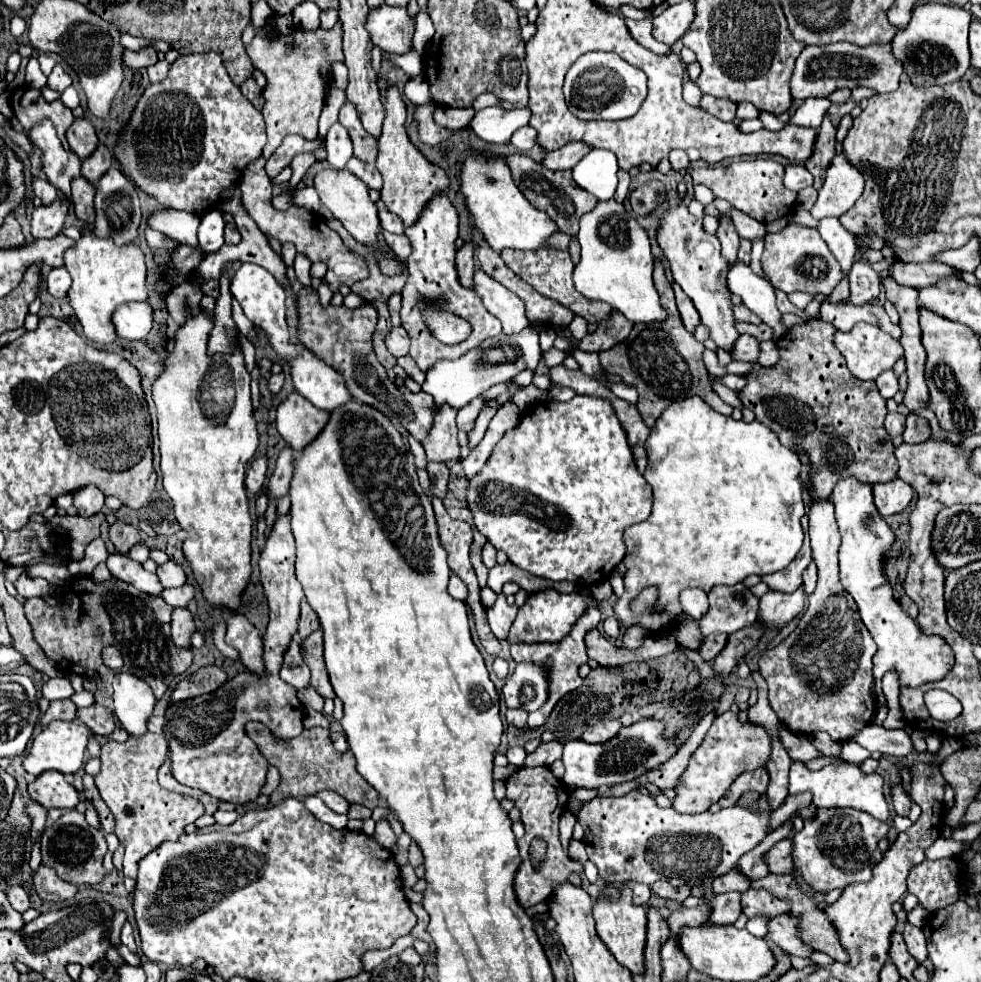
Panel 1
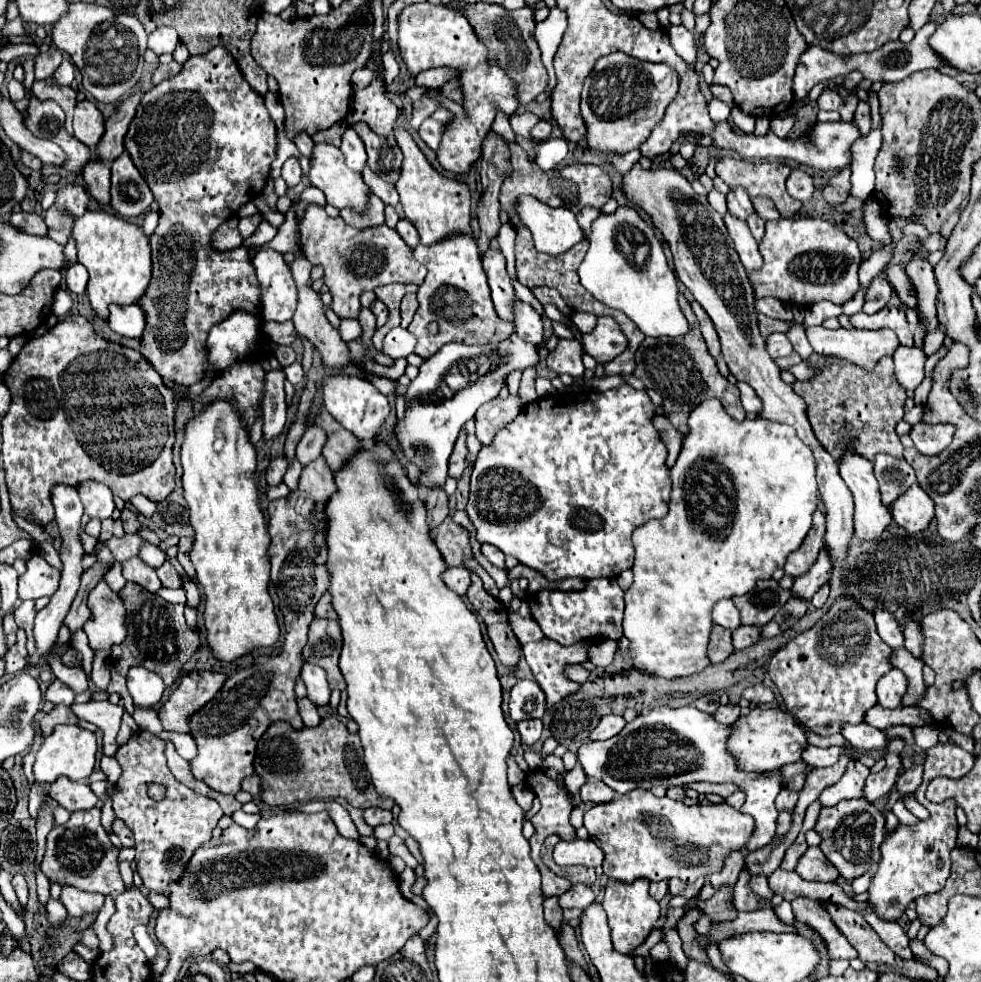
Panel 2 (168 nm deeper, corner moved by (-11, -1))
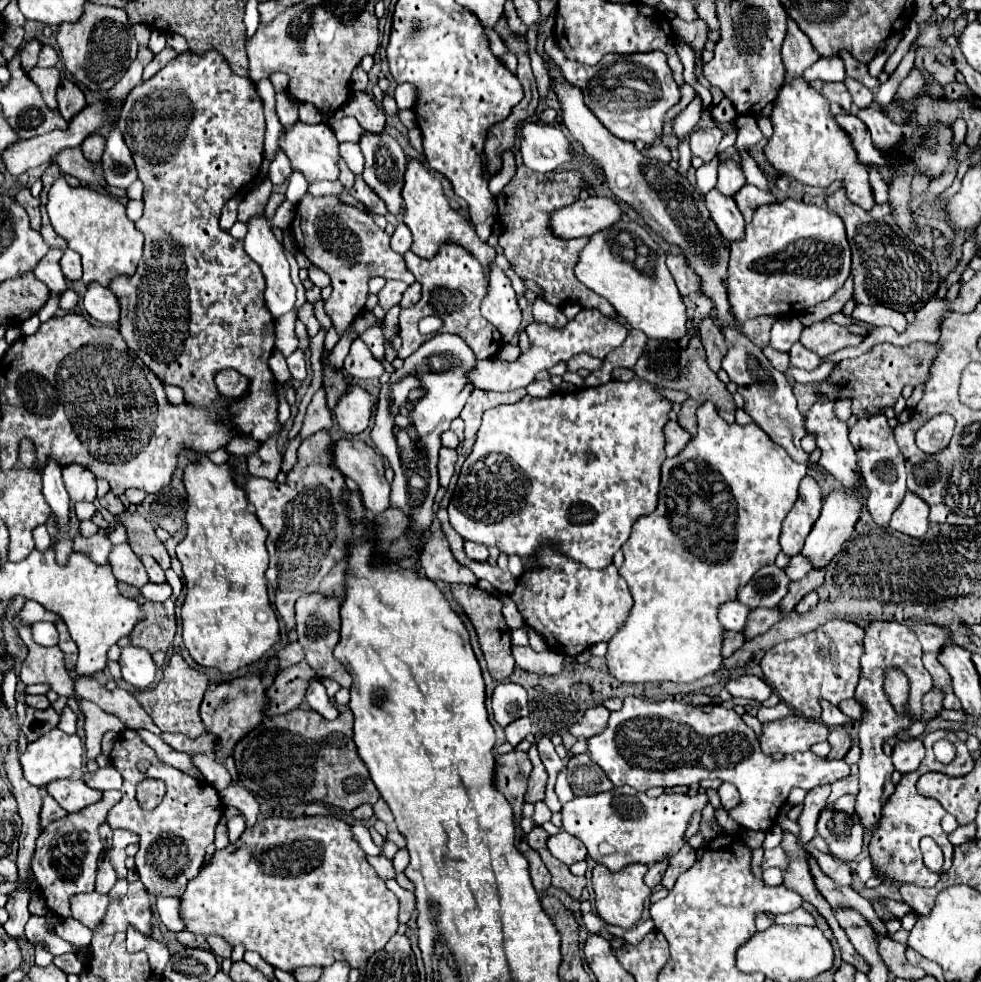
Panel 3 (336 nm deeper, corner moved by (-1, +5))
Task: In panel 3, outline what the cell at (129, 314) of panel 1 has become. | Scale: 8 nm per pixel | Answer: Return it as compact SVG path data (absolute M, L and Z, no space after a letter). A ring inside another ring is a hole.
M100 284L86 286L84 308L94 320L98 320L102 324L116 324L120 318L120 306L118 306L114 292Z

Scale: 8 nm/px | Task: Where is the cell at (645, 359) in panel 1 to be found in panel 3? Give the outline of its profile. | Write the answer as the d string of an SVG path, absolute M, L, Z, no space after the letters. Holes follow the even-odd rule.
M696 334L692 336L688 348L684 348L684 350L678 348L678 342L672 342L672 340L648 340L646 352L636 362L634 372L636 372L638 378L644 378L644 380L648 380L648 382L652 382L656 386L670 388L670 390L686 390L690 394L690 400L686 400L682 404L682 412L678 414L678 422L692 436L696 436L696 410L706 400L714 402L716 408L718 408L718 412L720 412L720 416L726 422L734 424L736 406L734 406L732 394L726 390L726 384L720 382L720 378L716 376L716 372L712 372L710 366L706 364L706 354L704 354L702 342L700 342L700 338Z

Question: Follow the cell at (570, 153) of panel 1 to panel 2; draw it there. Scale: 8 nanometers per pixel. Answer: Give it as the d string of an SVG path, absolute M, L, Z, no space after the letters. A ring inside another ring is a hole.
M624 52L602 56L582 88L580 110L588 124L586 150L592 154L624 154L634 150L658 124L676 90L678 76L664 64L642 62Z

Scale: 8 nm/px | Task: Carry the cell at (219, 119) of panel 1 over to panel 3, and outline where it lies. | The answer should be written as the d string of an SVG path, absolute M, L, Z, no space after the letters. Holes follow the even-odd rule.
M216 50L202 56L184 52L126 96L116 126L132 150L138 178L144 182L144 214L136 222L136 228L146 238L144 256L134 276L118 276L110 282L110 290L120 302L118 332L162 384L184 390L186 402L206 410L222 404L228 410L232 430L266 442L282 430L278 422L276 380L268 364L276 336L274 316L270 316L262 300L266 288L262 270L246 256L242 240L222 232L218 224L222 206L256 178L262 164L266 124L256 84L250 78L236 76L226 58ZM202 344L212 348L210 354L202 354ZM224 368L234 368L246 376L248 392L244 398L232 400L220 396L214 376Z

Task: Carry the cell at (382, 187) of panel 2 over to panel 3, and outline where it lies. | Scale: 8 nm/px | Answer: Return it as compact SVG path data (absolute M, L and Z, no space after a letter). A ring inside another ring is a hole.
M356 176L356 182L354 182L354 186L350 188L350 194L352 194L358 202L362 202L362 204L368 208L368 212L380 214L380 216L386 214L386 204L382 204L382 200L370 190L370 186L366 186L366 182L362 180L362 176Z

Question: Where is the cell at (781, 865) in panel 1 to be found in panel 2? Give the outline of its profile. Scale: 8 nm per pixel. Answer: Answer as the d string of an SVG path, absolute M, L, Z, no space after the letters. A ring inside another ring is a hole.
M810 846L798 860L796 866L798 876L804 880L818 880L818 882L834 882L838 878L838 870L824 858L818 846Z

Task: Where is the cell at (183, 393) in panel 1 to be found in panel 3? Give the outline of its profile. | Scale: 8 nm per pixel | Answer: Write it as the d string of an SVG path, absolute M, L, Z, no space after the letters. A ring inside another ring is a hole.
M204 456L204 460L184 470L184 484L188 492L188 532L176 546L176 558L180 560L186 578L186 600L180 612L184 646L198 666L218 668L222 674L232 674L252 662L258 662L274 644L280 642L280 624L270 606L264 576L268 568L268 552L264 546L268 532L258 522L256 514L252 514L244 490L234 484L228 464L214 466Z

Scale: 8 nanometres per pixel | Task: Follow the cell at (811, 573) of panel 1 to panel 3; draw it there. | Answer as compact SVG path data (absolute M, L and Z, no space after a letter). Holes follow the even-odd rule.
M810 592L810 594L806 594L800 602L798 602L798 606L794 608L798 614L804 614L804 612L808 612L810 608L814 608L818 604L818 594L816 592Z

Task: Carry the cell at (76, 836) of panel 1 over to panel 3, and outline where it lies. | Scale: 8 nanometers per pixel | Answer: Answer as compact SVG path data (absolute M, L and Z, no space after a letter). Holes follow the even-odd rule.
M106 790L104 798L80 812L66 814L62 820L56 820L44 828L38 836L36 852L32 860L32 874L40 884L40 894L46 902L46 908L60 918L70 918L70 898L80 892L94 892L98 858L104 852L98 828L106 822L108 810L122 798L120 790Z

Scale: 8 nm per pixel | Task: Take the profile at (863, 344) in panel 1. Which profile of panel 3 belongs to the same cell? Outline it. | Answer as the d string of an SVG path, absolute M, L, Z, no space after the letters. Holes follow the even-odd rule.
M824 320L824 322L804 328L802 338L800 338L800 342L808 350L816 352L820 358L826 358L848 346L858 346L862 340L864 340L862 336L852 334L852 332L848 332L848 328L838 326L830 320Z

